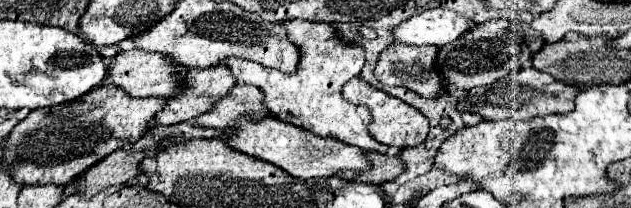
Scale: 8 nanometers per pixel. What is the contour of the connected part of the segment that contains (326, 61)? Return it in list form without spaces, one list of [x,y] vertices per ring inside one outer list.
[[[292,20],[290,24],[282,24],[288,32],[288,38],[300,46],[302,58],[298,64],[296,74],[284,74],[280,70],[262,68],[256,62],[250,60],[238,60],[230,58],[226,60],[226,66],[232,70],[236,80],[240,84],[254,84],[266,94],[266,106],[282,122],[306,128],[322,138],[338,138],[346,144],[354,144],[366,152],[380,152],[388,154],[388,146],[380,144],[370,136],[368,124],[370,124],[370,112],[368,108],[362,108],[358,104],[352,104],[344,100],[342,86],[360,74],[364,68],[364,48],[362,44],[346,42],[334,24],[318,24],[308,20]]]

